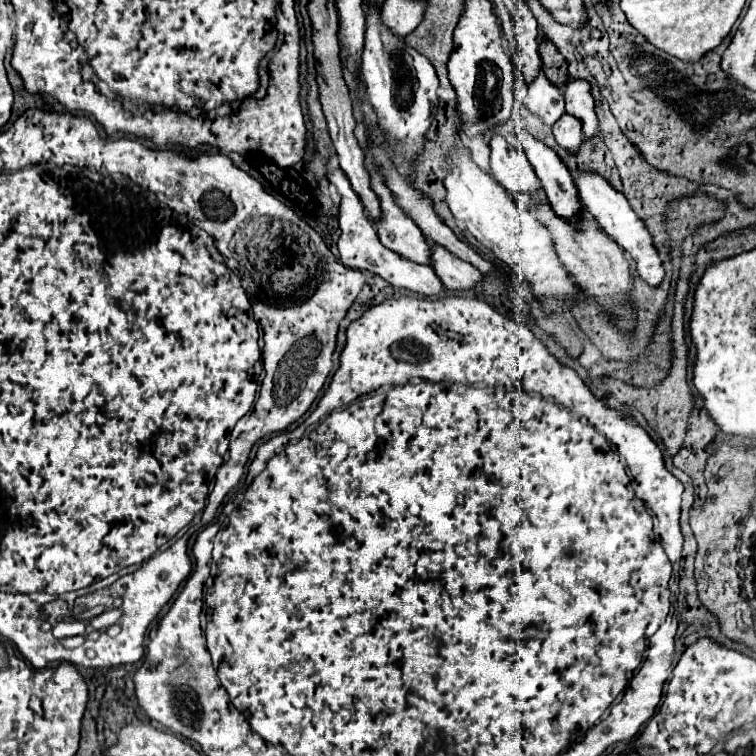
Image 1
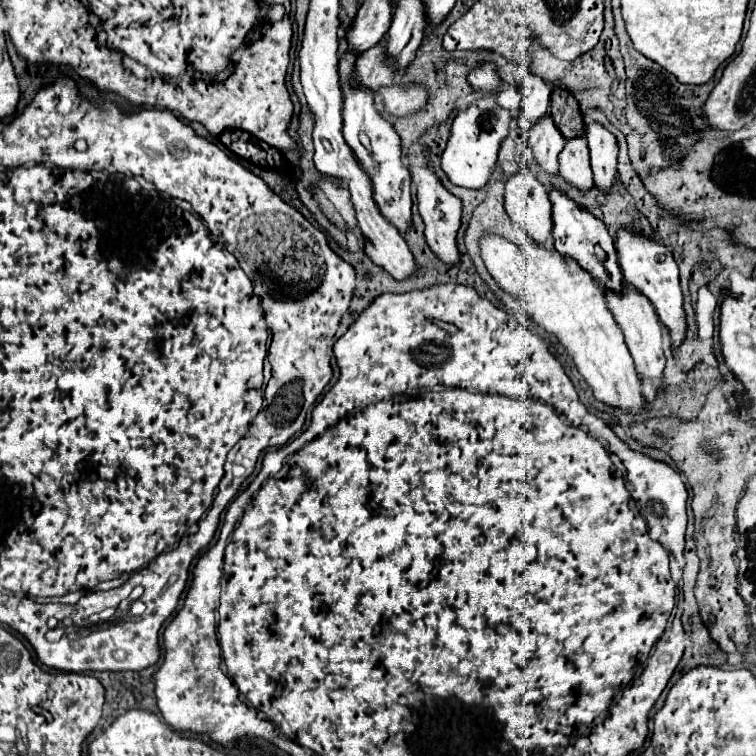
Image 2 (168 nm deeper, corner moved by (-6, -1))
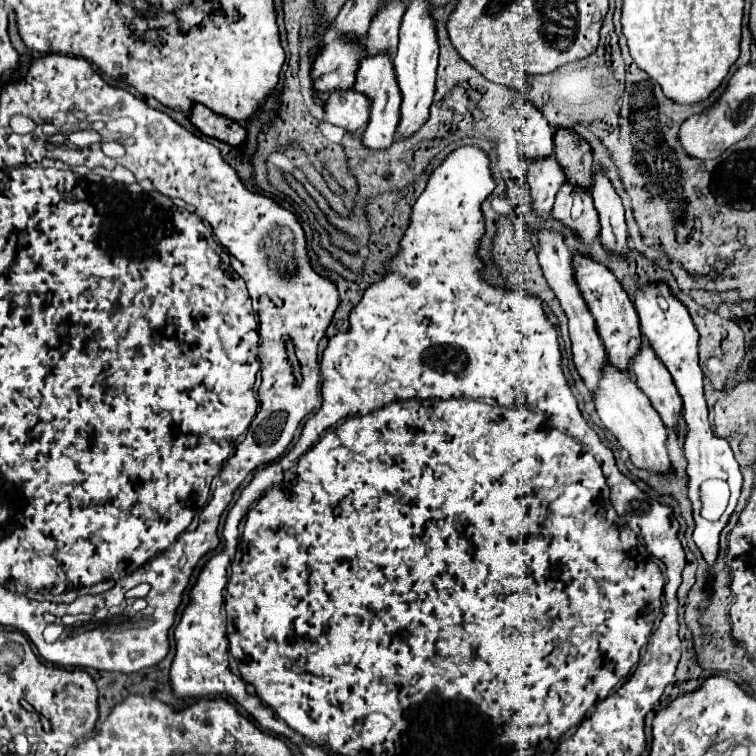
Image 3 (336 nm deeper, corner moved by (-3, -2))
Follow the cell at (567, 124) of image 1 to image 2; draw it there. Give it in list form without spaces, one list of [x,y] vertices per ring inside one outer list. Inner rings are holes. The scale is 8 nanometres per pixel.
[[[576,137],[566,141],[564,151],[558,157],[560,161],[560,175],[576,189],[588,191],[592,189],[592,169],[588,157],[588,145],[584,137]]]

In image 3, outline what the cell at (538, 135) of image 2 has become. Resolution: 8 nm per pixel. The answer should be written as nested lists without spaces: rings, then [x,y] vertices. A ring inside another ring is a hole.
[[[553,154],[533,158],[529,162],[529,186],[531,186],[533,208],[541,216],[545,216],[553,208],[557,188],[563,184],[563,180],[565,172]]]

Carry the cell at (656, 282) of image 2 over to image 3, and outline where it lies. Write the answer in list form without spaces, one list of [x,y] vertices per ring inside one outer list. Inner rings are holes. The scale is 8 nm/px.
[[[647,282],[635,292],[635,310],[641,322],[641,332],[649,340],[655,354],[671,372],[679,396],[683,398],[683,420],[687,426],[685,436],[685,460],[689,474],[689,500],[693,502],[695,532],[693,540],[701,550],[707,564],[713,564],[719,552],[719,534],[725,528],[731,512],[735,510],[739,490],[741,490],[741,472],[733,456],[733,450],[725,438],[713,434],[707,422],[707,402],[703,396],[703,372],[697,364],[697,340],[699,332],[691,320],[687,306],[671,292],[665,282],[653,284]],[[657,296],[663,296],[663,304],[657,302]]]

